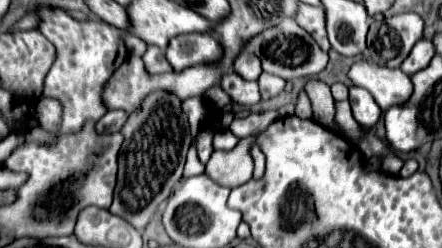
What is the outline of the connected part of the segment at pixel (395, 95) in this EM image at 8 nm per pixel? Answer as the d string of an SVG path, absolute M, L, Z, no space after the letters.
M355 62L349 70L349 78L355 86L369 90L383 112L391 104L407 102L413 92L411 78L399 68L391 70L371 62Z

